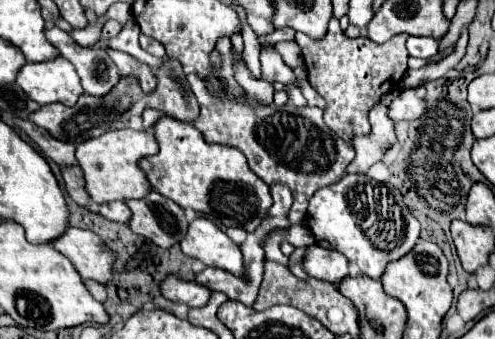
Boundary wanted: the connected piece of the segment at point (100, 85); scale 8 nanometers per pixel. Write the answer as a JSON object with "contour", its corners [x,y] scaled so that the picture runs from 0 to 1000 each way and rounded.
{"contour":[[[95,80],[91,103],[99,127],[147,186],[156,221],[164,227],[168,268],[180,280],[212,280],[240,239],[240,204],[224,180],[212,145],[164,139],[119,80]]]}

